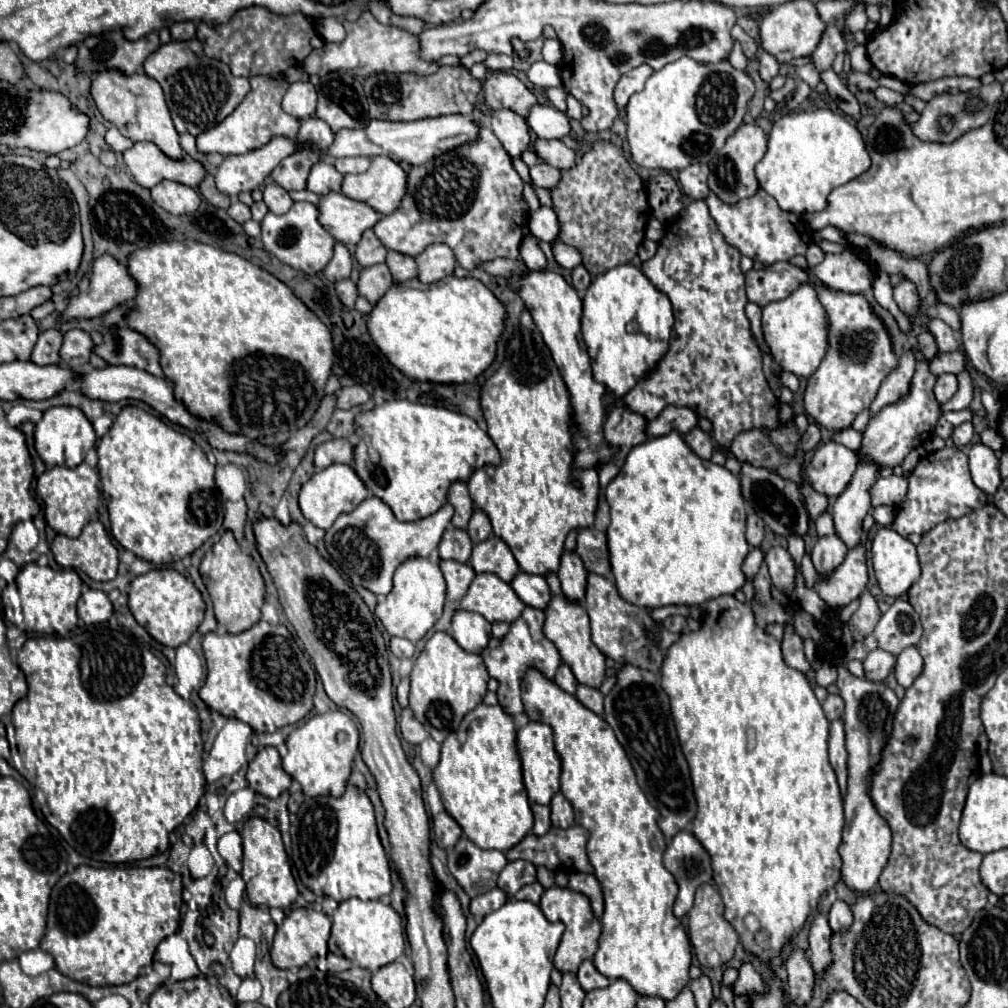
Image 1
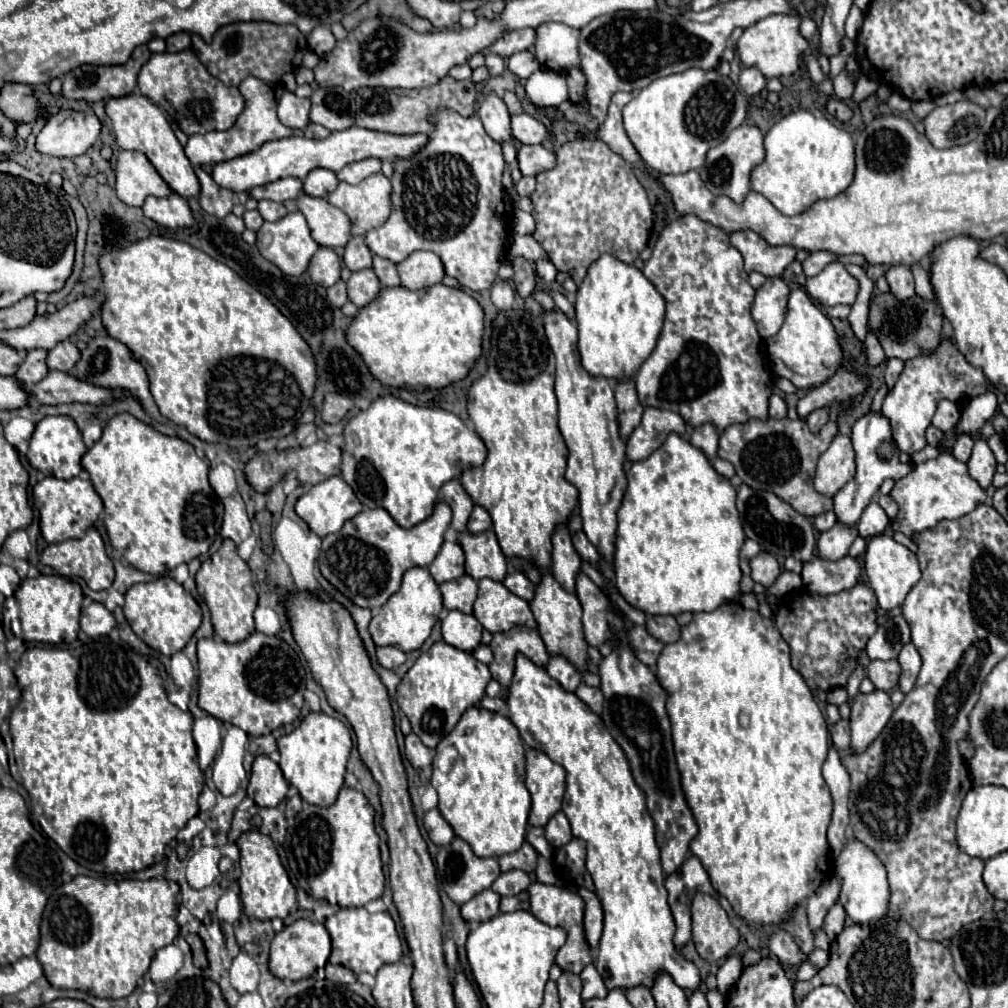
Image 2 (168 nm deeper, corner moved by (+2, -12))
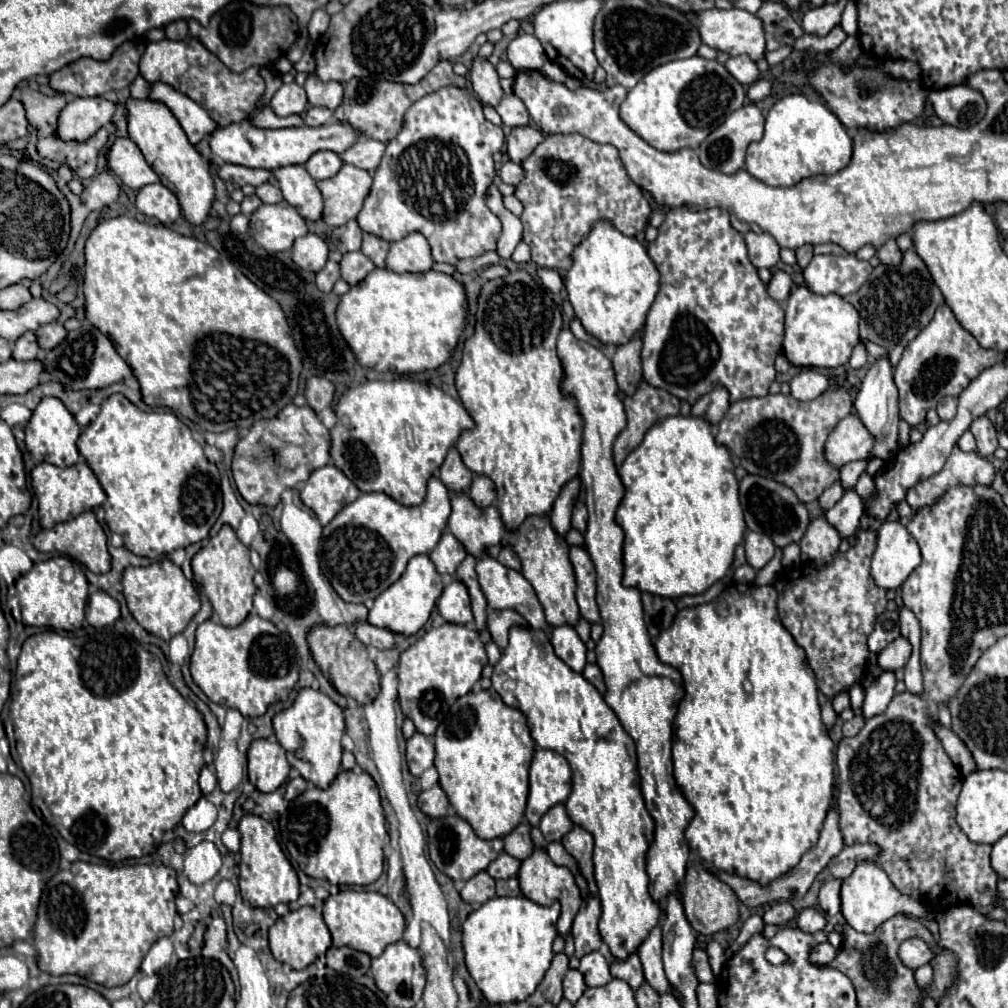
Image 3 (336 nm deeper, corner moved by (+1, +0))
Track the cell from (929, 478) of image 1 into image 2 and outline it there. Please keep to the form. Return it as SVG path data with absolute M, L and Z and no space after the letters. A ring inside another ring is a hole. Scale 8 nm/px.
M941 452L935 460L915 464L905 478L897 480L891 496L899 504L899 514L891 522L891 530L903 532L909 538L927 528L935 528L941 520L955 520L973 512L987 498L985 490L967 474L967 466L947 452Z

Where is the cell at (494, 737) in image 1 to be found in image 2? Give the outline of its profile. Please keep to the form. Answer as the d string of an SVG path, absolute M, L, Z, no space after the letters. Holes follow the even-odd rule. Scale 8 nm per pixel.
M467 708L461 720L457 722L455 730L447 734L439 746L435 748L441 752L445 746L455 746L459 752L459 760L453 764L449 774L433 770L431 786L439 794L439 812L441 816L451 824L455 834L463 838L471 850L479 858L495 858L503 854L511 854L519 850L519 846L525 842L527 832L527 818L531 810L531 794L525 788L525 748L523 740L519 736L519 730L511 724L509 718L501 716L499 712L489 712L485 708Z

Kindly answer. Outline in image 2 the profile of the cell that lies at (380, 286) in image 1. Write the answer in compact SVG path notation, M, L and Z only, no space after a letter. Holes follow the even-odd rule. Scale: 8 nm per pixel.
M359 270L353 272L349 282L347 282L347 294L349 300L357 306L357 308L365 308L381 290L379 278L375 276L373 270Z

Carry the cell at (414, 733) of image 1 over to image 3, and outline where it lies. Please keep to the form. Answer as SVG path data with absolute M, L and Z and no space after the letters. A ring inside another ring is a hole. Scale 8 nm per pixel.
M416 732L406 742L406 760L408 760L408 768L410 768L412 776L420 778L424 770L434 766L434 744L432 744L432 740L428 740L426 736Z

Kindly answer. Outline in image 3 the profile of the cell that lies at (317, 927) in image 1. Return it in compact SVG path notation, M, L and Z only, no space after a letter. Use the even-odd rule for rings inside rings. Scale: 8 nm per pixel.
M304 906L298 910L288 912L286 916L278 918L278 922L270 928L270 950L278 962L290 964L294 970L304 970L310 966L320 954L324 954L332 946L332 938L328 926L320 912L312 906Z

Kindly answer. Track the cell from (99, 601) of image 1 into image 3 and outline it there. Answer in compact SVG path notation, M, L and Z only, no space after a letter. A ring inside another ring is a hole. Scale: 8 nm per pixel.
M89 585L88 592L89 594L96 592L88 598L88 606L86 606L88 624L94 628L114 624L120 618L120 604L112 596L108 596L106 592L98 590L93 585Z

